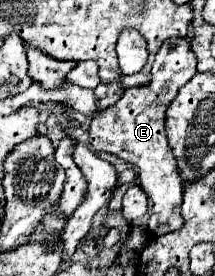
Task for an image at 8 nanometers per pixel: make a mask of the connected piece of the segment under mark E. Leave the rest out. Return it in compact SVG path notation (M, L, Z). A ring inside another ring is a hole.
M170 38L166 40L152 64L152 82L148 86L128 88L122 98L98 112L90 124L90 144L94 150L110 152L130 164L138 166L138 180L142 190L152 200L152 212L148 218L147 228L155 236L182 228L182 180L176 170L174 154L170 152L166 130L164 130L164 114L168 104L176 98L180 86L184 86L190 76L196 74L196 58L190 50L186 38Z

